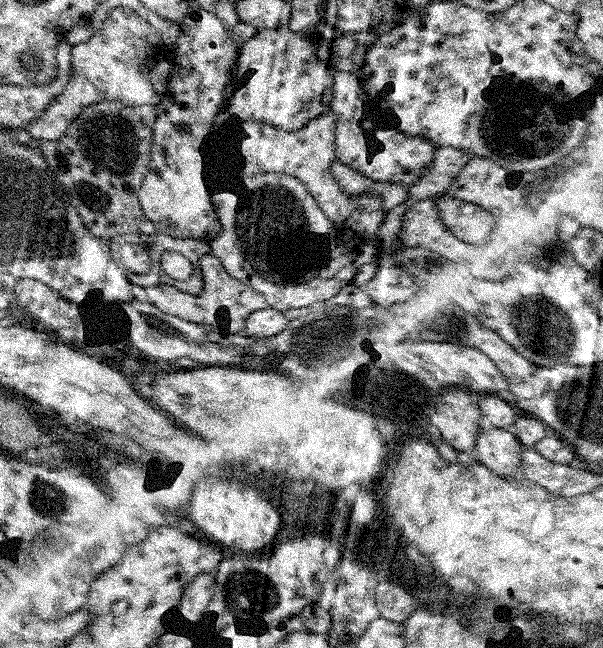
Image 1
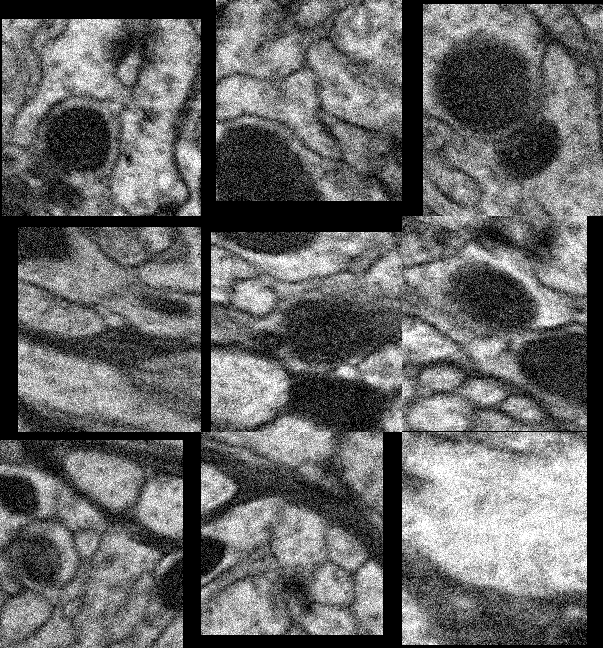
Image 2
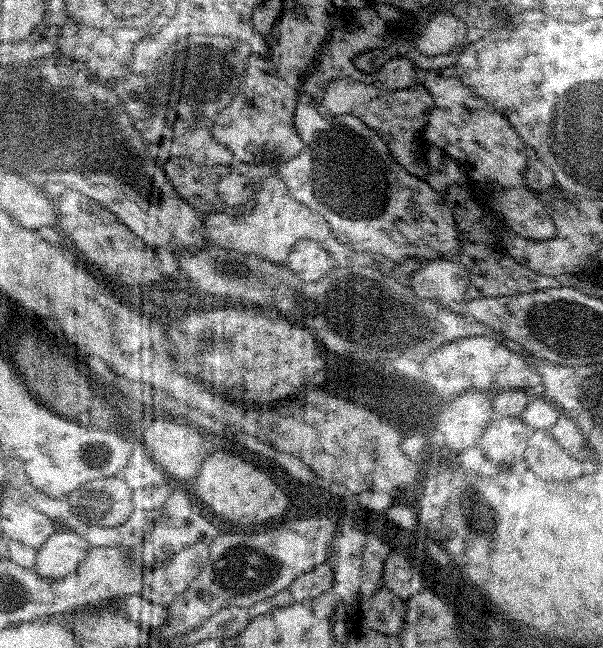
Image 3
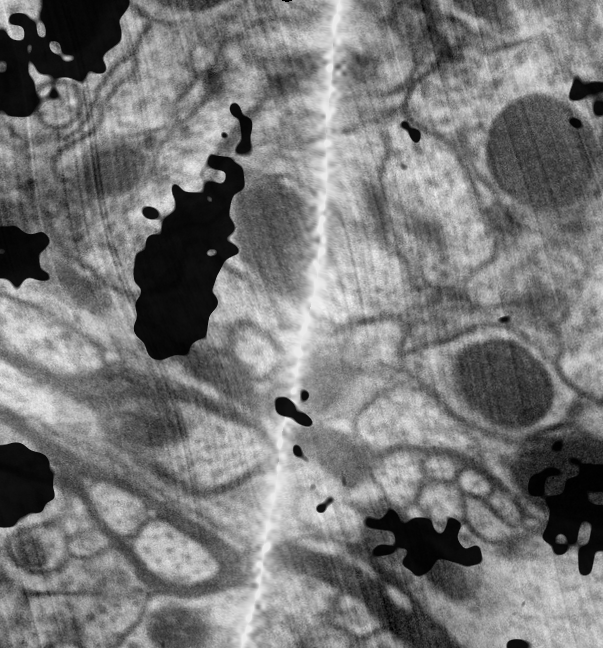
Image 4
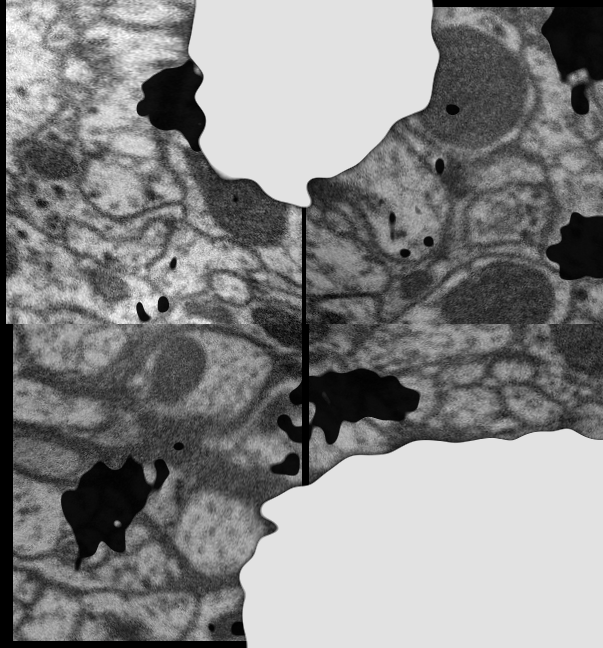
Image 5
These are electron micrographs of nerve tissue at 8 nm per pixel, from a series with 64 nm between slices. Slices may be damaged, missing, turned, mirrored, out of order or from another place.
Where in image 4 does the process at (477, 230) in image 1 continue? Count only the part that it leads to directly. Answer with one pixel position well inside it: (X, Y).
(422, 173)

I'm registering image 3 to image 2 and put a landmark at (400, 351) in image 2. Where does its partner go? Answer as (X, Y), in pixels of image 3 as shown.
(461, 355)

